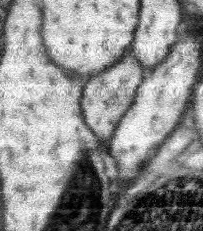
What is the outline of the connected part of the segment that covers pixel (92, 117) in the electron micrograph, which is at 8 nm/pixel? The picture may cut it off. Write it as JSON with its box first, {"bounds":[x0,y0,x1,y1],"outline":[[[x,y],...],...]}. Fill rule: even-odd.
{"bounds":[80,46,147,142],"outline":[[[129,46],[128,51],[124,53],[124,57],[120,57],[118,63],[90,77],[84,84],[83,99],[80,100],[81,113],[84,116],[84,123],[90,127],[94,135],[98,135],[98,140],[106,142],[112,137],[121,117],[132,105],[136,91],[146,74],[147,72],[136,61],[136,57],[132,55]]]}

